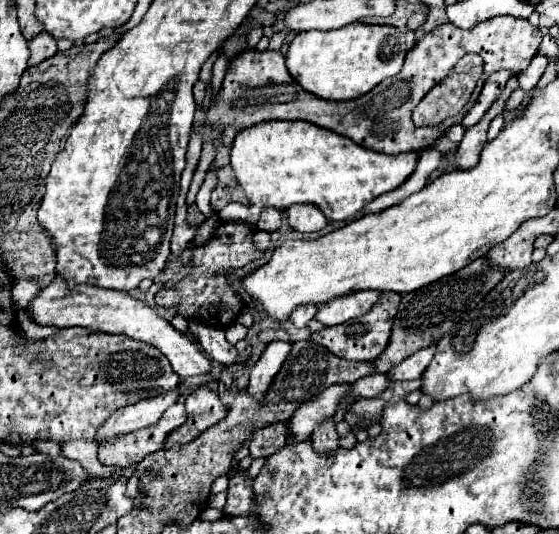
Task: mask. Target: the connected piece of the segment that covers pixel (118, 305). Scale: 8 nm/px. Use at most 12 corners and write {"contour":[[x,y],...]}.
{"contour":[[61,278],[25,308],[39,326],[83,326],[161,350],[181,378],[213,362],[127,292]]}

